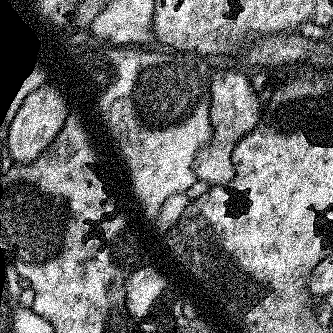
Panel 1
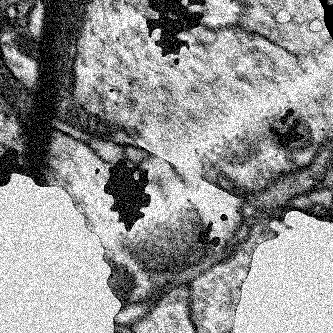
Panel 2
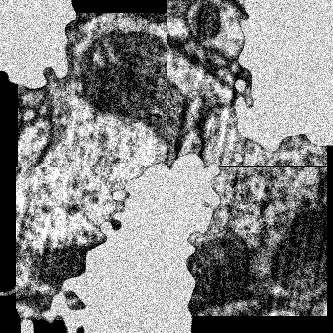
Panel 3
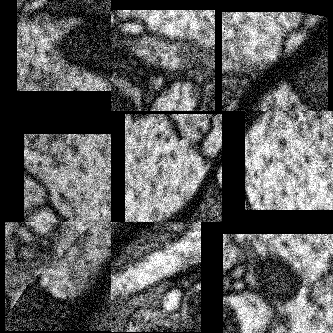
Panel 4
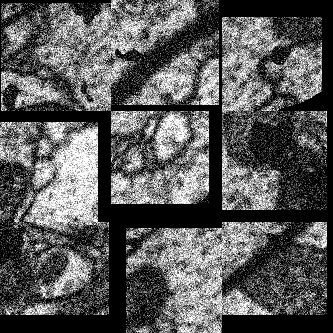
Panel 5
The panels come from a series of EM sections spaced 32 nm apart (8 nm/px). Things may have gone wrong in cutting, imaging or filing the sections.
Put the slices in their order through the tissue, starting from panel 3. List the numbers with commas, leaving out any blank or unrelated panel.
3, 4, 1, 2, 5

